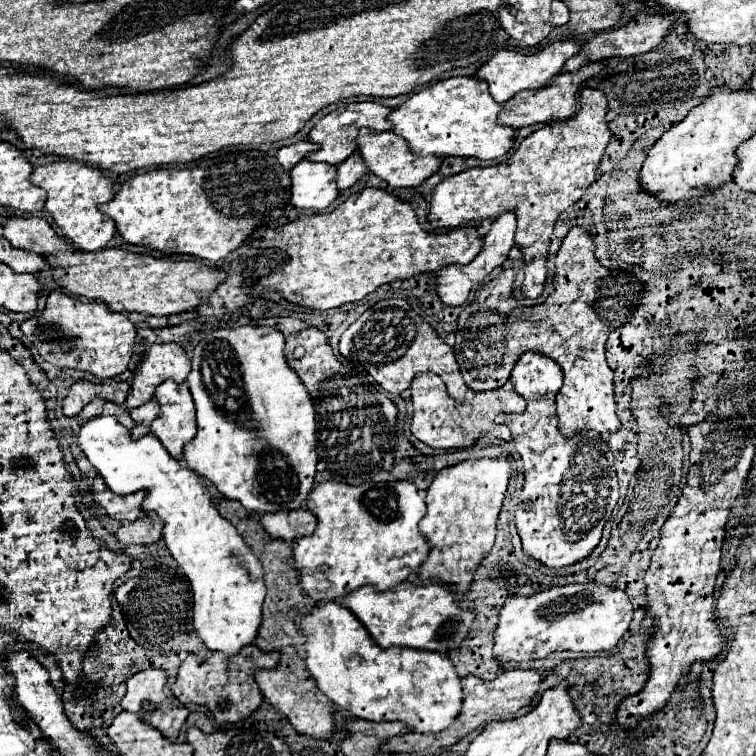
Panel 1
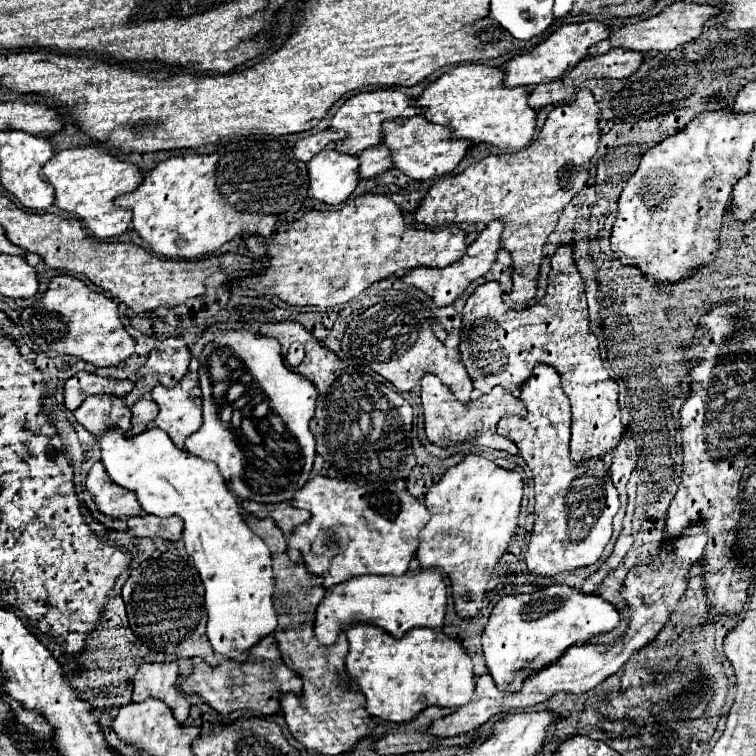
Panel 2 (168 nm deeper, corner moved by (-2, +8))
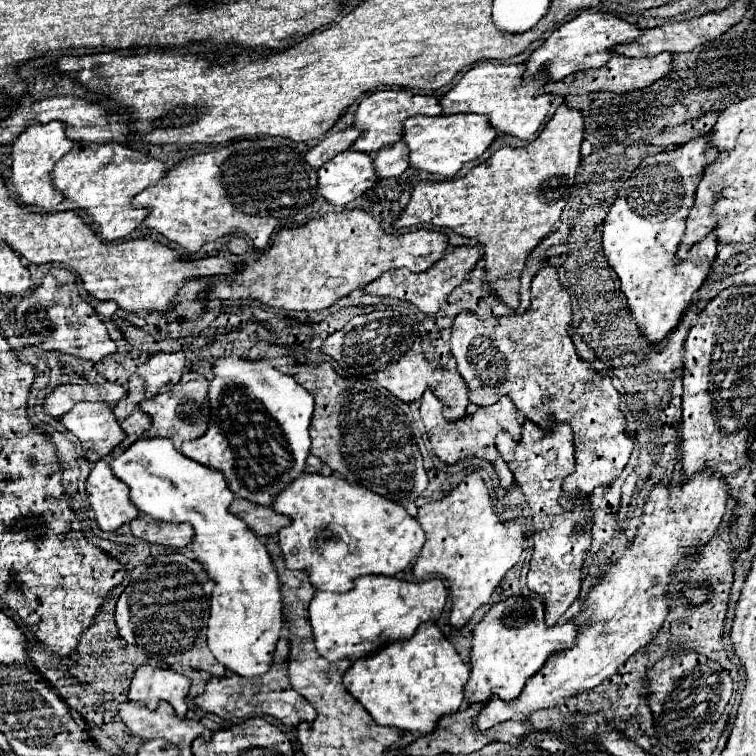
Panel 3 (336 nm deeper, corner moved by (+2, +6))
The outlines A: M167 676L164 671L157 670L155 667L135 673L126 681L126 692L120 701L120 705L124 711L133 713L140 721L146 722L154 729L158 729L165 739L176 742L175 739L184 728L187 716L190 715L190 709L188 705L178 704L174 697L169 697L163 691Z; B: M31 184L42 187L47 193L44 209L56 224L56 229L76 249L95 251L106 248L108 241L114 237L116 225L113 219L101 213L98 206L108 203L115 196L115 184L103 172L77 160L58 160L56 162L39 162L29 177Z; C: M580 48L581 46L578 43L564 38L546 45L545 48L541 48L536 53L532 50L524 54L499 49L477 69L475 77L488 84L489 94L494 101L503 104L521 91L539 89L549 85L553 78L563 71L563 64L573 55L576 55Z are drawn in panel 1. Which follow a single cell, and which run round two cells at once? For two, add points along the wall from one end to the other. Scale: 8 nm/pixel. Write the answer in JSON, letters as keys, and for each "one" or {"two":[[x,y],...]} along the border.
{"A":"one","B":"one","C":"one"}

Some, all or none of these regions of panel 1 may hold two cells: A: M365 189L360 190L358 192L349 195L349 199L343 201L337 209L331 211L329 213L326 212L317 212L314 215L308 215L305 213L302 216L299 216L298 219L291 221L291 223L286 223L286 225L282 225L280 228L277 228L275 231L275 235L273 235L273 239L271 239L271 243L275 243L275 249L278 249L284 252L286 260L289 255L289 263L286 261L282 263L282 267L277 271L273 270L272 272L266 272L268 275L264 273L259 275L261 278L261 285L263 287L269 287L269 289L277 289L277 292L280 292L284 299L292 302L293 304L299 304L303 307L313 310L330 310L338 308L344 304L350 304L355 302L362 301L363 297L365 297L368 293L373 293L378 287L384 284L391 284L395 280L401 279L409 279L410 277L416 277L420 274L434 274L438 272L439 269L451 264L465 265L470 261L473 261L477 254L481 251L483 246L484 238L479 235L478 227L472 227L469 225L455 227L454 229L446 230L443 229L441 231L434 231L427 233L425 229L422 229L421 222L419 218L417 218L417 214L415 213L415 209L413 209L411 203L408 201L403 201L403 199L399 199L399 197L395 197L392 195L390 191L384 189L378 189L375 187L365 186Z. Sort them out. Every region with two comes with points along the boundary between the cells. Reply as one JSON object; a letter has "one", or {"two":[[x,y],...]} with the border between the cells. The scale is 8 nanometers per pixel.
{"A":"one"}

